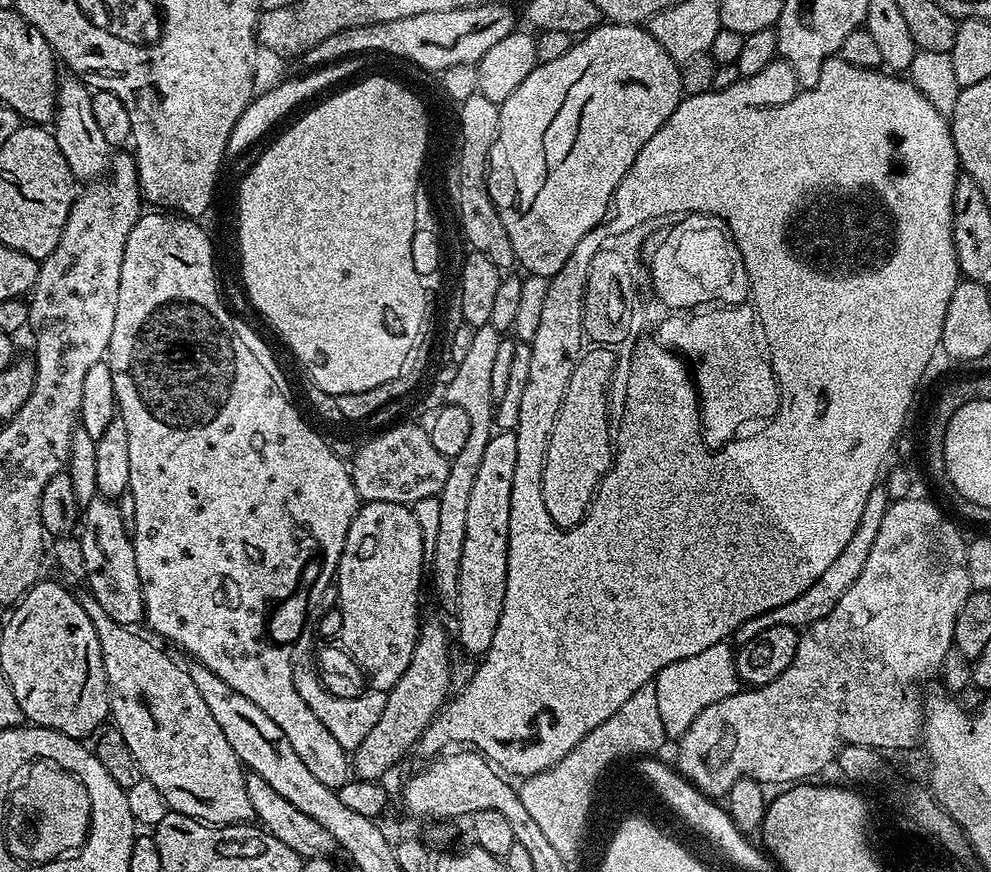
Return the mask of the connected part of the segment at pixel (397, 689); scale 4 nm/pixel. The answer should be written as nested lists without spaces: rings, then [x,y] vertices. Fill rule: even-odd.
[[[425,619],[421,623],[420,633],[416,635],[416,645],[410,666],[406,666],[400,681],[394,687],[389,688],[386,693],[386,710],[382,710],[382,718],[378,718],[374,730],[370,730],[370,734],[366,734],[366,742],[362,742],[362,746],[354,749],[350,764],[355,775],[361,780],[379,781],[384,778],[380,776],[386,775],[407,752],[411,753],[420,740],[420,735],[432,725],[432,721],[445,707],[446,701],[449,699],[448,687],[451,684],[452,660],[448,657],[448,632],[444,629],[442,621]]]

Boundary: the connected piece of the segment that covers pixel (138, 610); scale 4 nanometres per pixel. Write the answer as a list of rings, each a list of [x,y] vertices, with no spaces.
[[[97,498],[82,510],[82,527],[78,539],[84,559],[86,588],[98,600],[98,606],[114,618],[114,622],[136,626],[145,619],[142,582],[138,578],[138,562],[134,562],[134,546],[126,516],[120,513],[115,499]]]

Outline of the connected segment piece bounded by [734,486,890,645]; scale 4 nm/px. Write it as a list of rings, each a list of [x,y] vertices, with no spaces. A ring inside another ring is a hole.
[[[882,486],[872,488],[870,498],[866,498],[866,506],[862,510],[862,518],[858,522],[854,536],[850,538],[850,542],[846,543],[846,548],[835,558],[834,562],[826,570],[822,570],[822,574],[816,579],[814,586],[810,586],[810,590],[798,594],[798,598],[794,598],[794,602],[790,602],[786,606],[778,606],[758,618],[750,618],[750,622],[746,622],[735,632],[735,643],[741,645],[750,642],[750,638],[762,634],[762,630],[770,630],[770,626],[789,624],[792,628],[803,630],[808,625],[818,622],[818,618],[830,614],[830,610],[834,610],[834,606],[838,606],[838,598],[842,598],[842,594],[846,594],[846,590],[850,590],[850,586],[854,586],[858,574],[862,574],[862,566],[866,566],[866,557],[870,555],[870,549],[874,547],[874,538],[878,538],[878,529],[882,527],[882,518],[886,514],[889,503],[886,489]]]

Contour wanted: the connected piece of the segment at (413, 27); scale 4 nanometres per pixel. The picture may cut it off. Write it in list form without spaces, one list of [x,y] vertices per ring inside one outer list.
[[[490,2],[486,6],[427,12],[398,18],[394,22],[354,26],[338,30],[338,34],[330,34],[330,38],[322,38],[322,42],[309,48],[302,56],[303,67],[308,70],[329,68],[331,64],[359,57],[359,52],[389,52],[428,72],[439,74],[450,66],[475,64],[486,50],[490,50],[490,46],[495,46],[500,39],[506,38],[506,34],[513,32],[517,27],[516,16],[518,20],[518,12],[510,5]]]

